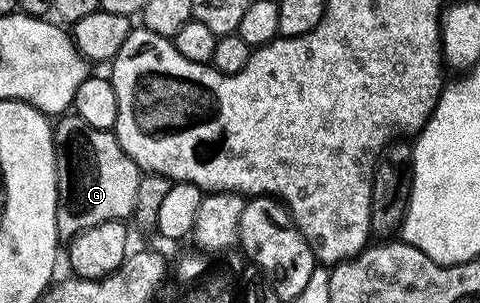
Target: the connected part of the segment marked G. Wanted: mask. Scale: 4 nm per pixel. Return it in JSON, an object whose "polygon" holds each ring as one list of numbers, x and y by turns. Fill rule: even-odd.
{"polygon":[[77,116,60,117,54,131,60,239,72,240,83,232,89,232,89,228,97,228,97,224,127,222,134,215,137,188,141,185,143,174,125,148,121,148,114,133,93,128]]}

